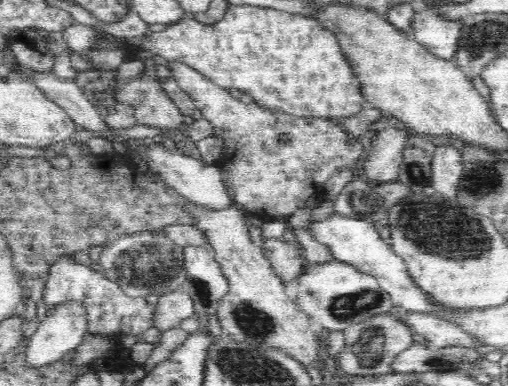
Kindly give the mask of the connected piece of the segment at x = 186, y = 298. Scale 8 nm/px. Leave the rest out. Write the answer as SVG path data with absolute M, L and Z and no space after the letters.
M188 286L161 294L155 307L153 328L159 332L179 328L183 318L195 317Z

